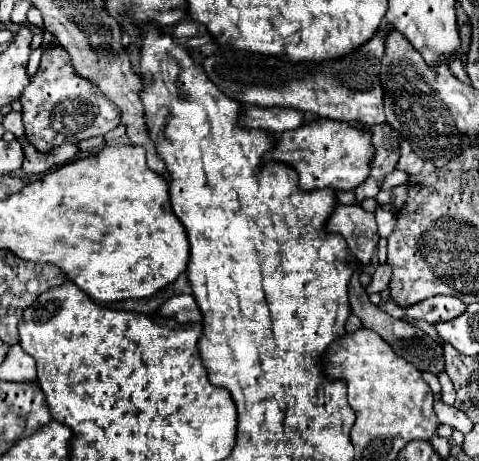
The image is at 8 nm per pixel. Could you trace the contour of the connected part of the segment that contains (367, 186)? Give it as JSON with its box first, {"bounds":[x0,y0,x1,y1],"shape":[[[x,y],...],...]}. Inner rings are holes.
{"bounds":[355,124,399,204],"shape":[[[389,124],[369,126],[369,128],[373,132],[373,146],[377,146],[377,152],[373,156],[369,180],[365,180],[365,184],[361,184],[361,186],[355,188],[357,204],[363,198],[369,198],[369,196],[377,196],[379,194],[385,176],[391,174],[397,168],[397,160],[399,160],[397,134],[389,128]]]}

